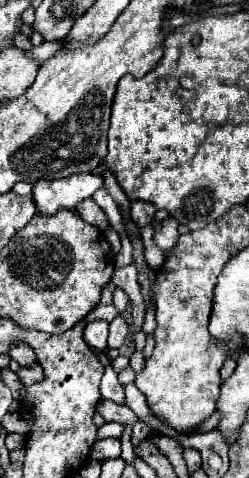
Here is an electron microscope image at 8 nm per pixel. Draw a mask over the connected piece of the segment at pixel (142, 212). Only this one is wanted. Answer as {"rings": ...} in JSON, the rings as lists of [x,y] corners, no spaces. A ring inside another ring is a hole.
{"rings":[[[134,200],[132,202],[132,220],[138,224],[138,226],[144,226],[144,224],[150,224],[154,220],[154,212],[156,208],[144,200]]]}

